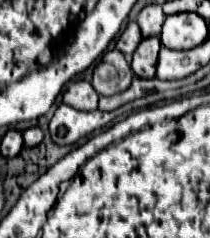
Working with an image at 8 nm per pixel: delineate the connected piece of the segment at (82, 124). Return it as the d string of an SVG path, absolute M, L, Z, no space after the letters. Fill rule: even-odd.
M133 102L121 106L119 110L113 110L113 112L101 112L101 110L91 110L91 112L85 112L85 110L77 110L77 108L71 108L67 104L59 104L59 108L55 110L53 118L51 118L51 136L59 142L59 144L73 144L77 142L79 138L91 134L93 130L99 130L103 126L107 126L111 120L119 118L121 114L127 112L133 112L137 110L137 106ZM59 126L65 126L67 128L67 134L65 136L59 136L57 134L57 128Z

